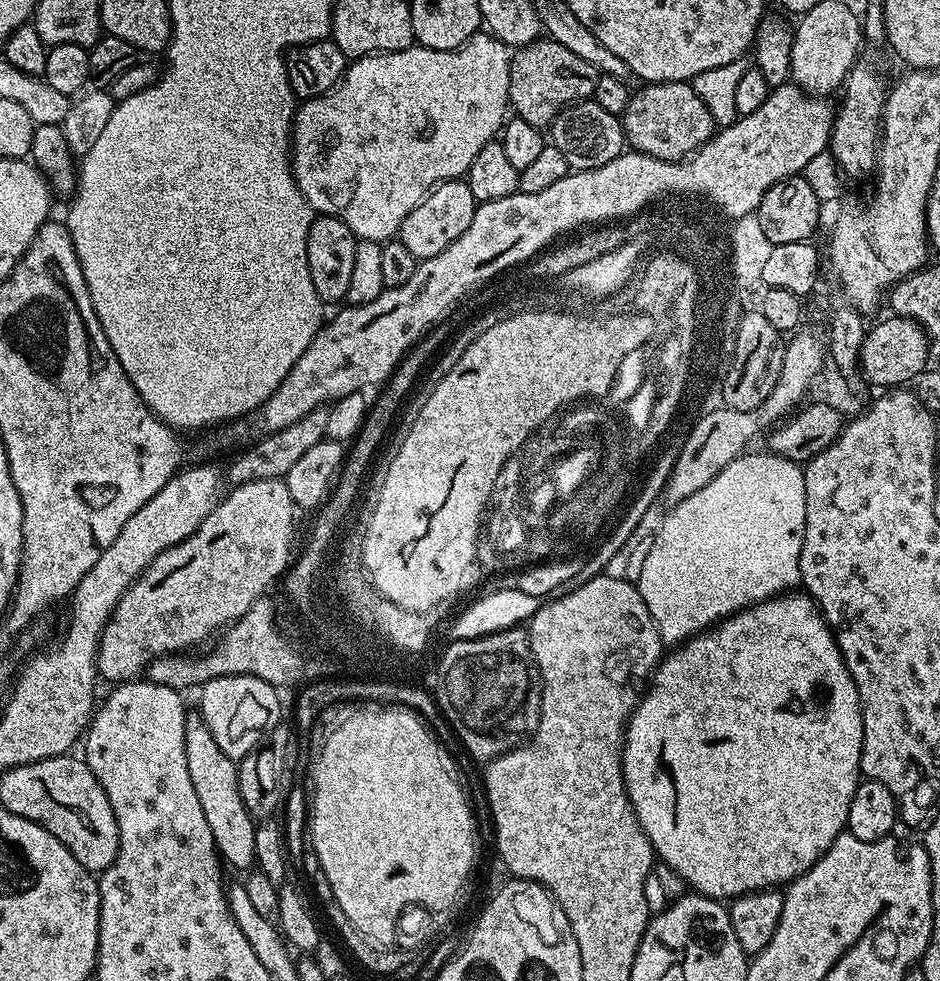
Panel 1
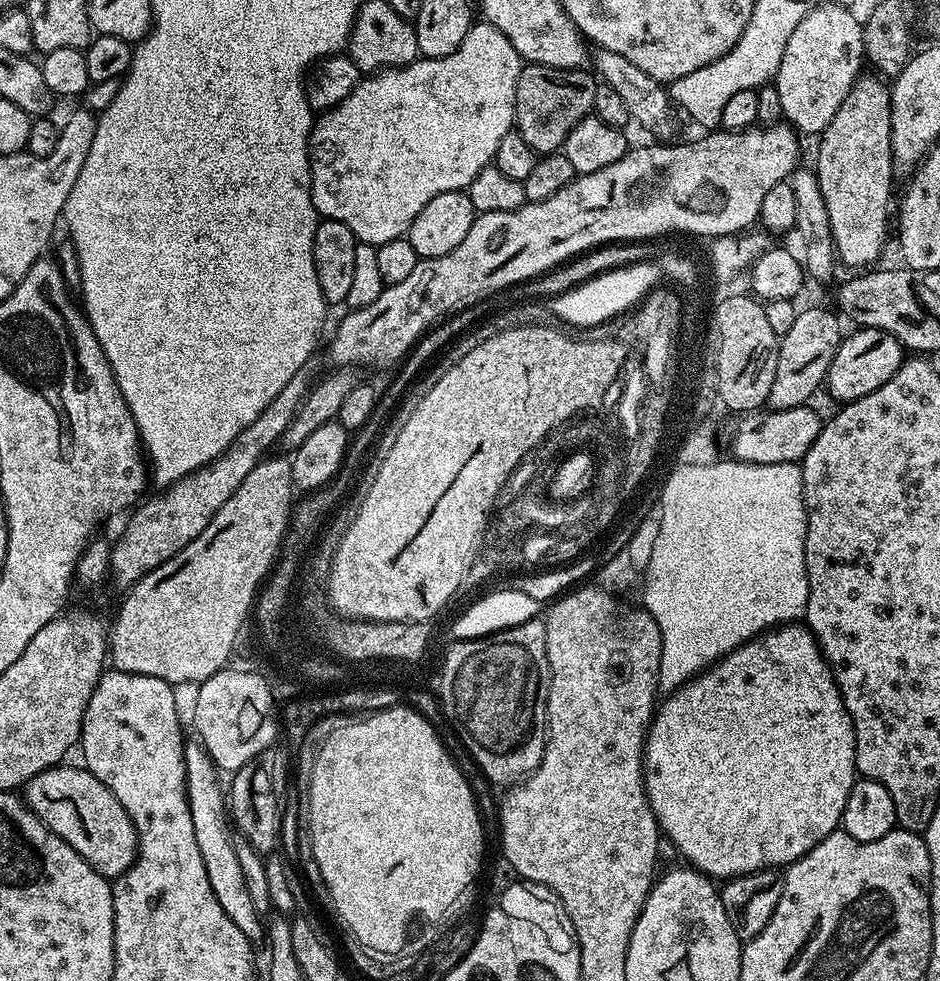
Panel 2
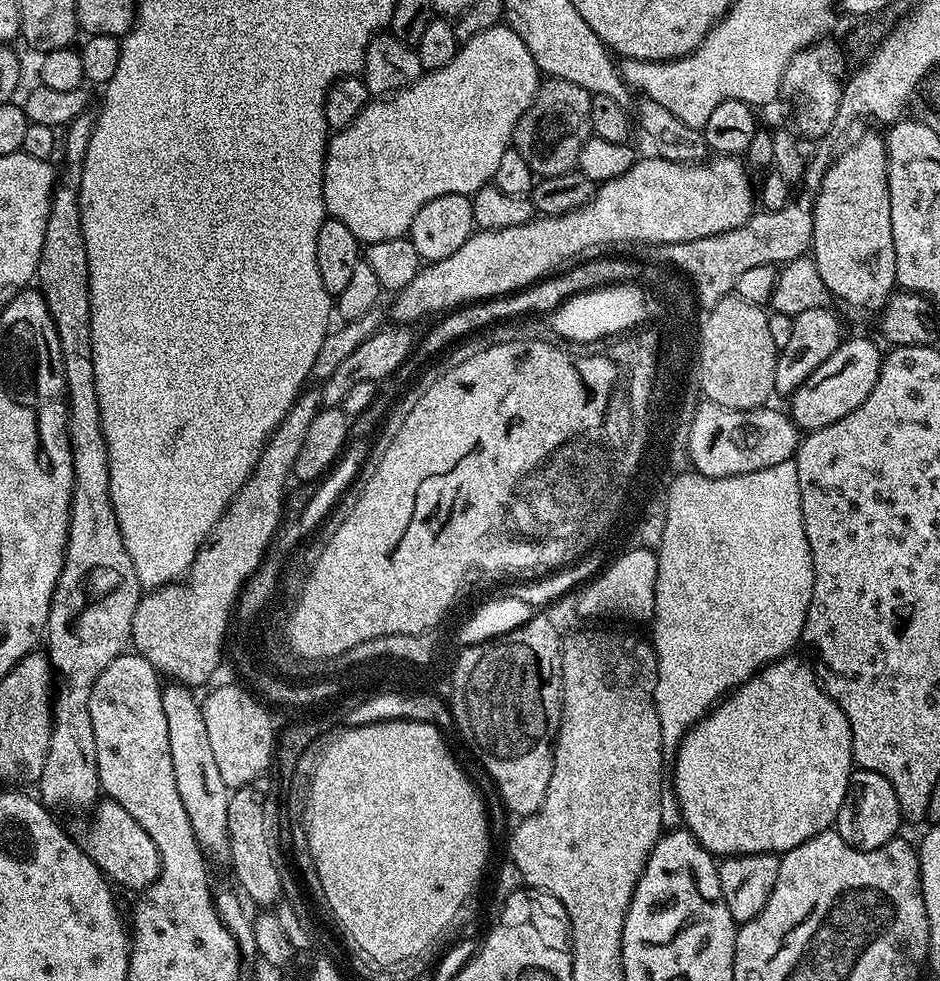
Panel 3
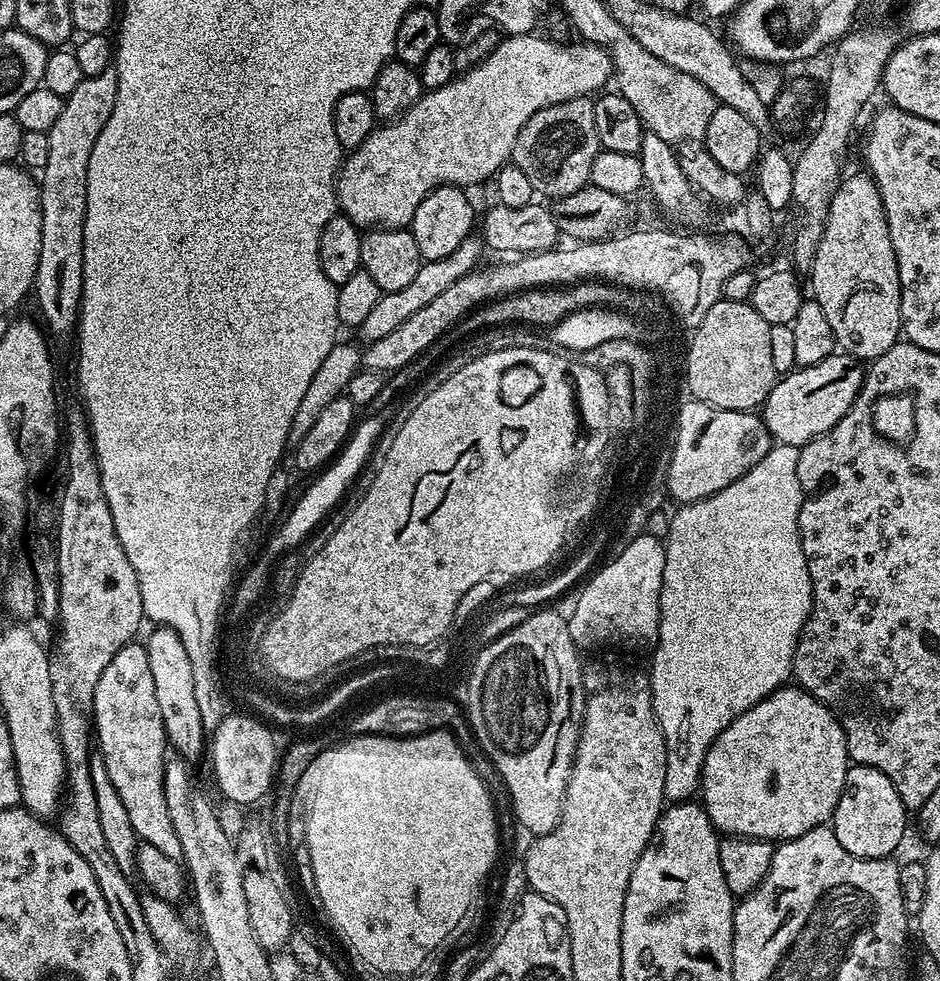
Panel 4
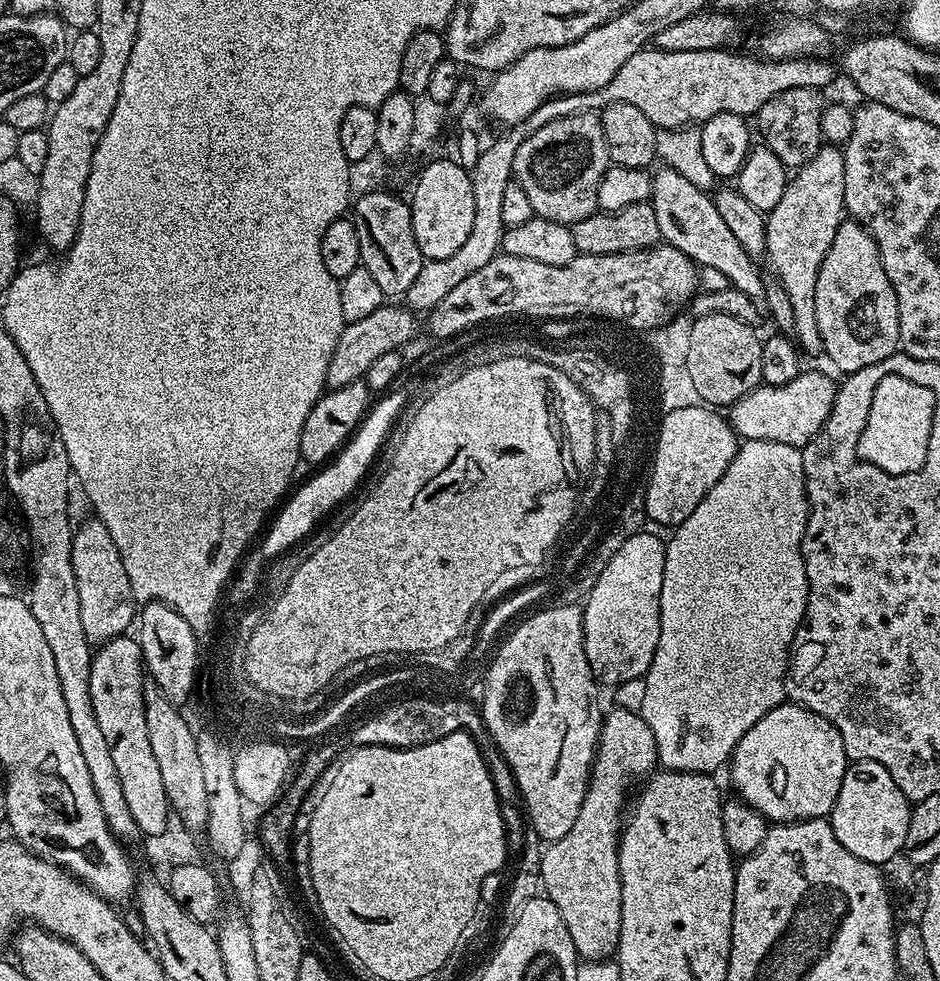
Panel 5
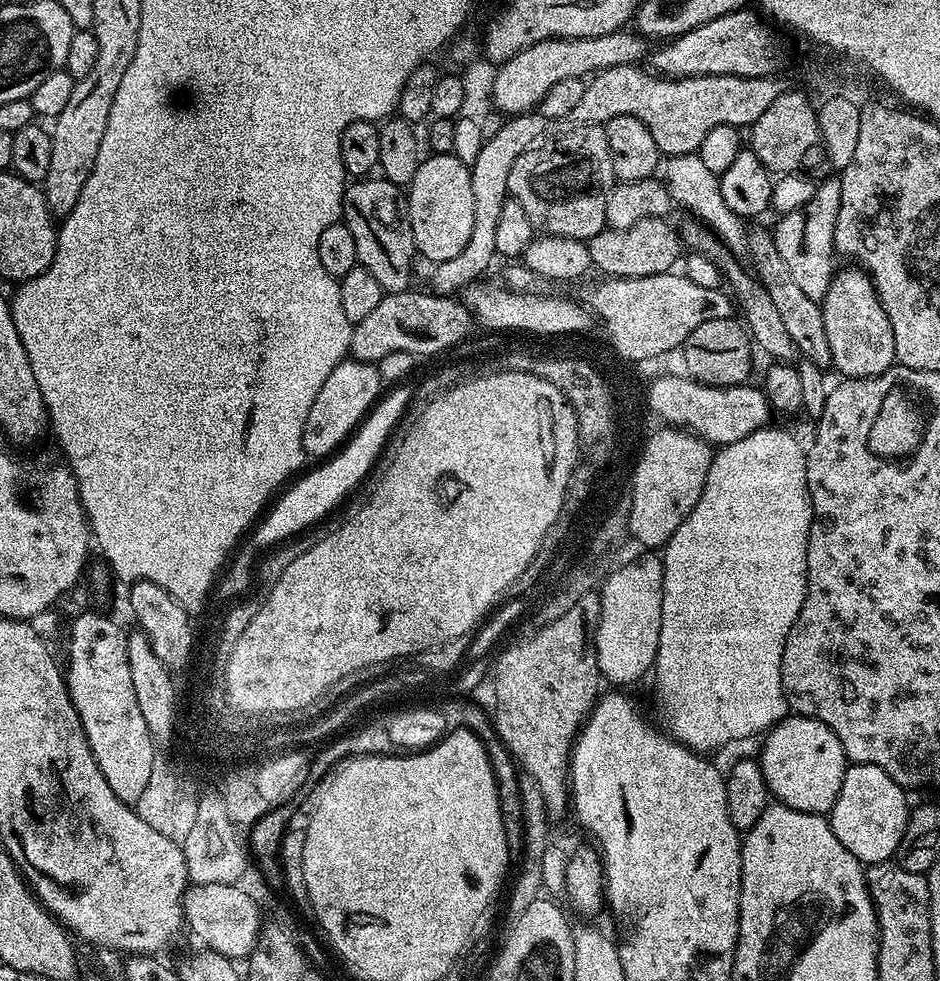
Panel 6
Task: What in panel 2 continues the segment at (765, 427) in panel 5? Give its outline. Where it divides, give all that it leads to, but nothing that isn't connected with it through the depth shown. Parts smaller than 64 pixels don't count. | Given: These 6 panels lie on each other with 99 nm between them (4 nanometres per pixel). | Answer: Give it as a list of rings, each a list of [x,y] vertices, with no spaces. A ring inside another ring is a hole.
[[[857,327],[853,336],[845,335],[840,341],[838,350],[828,367],[828,378],[826,381],[826,392],[839,402],[857,400],[882,386],[882,382],[890,382],[890,378],[900,369],[906,359],[906,349],[903,344],[894,338],[894,334],[886,334],[886,330],[874,330],[873,328]]]

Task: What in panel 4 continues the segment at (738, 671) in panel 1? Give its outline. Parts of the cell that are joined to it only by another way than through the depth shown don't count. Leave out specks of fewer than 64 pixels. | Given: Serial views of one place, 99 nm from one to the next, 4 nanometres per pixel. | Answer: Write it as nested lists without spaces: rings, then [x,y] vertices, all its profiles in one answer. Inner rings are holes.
[[[785,686],[769,694],[762,702],[750,706],[750,710],[746,710],[740,717],[734,718],[718,734],[716,740],[710,746],[708,753],[705,754],[704,765],[701,766],[700,770],[698,792],[700,796],[701,794],[704,795],[702,806],[706,810],[710,822],[716,827],[717,833],[724,836],[749,836],[750,838],[758,838],[759,840],[783,842],[798,838],[802,834],[806,834],[806,830],[810,830],[811,828],[823,828],[831,821],[834,810],[838,806],[838,798],[844,789],[849,767],[850,761],[848,759],[846,738],[844,737],[842,726],[836,720],[836,715],[825,704],[818,702],[818,698],[814,698],[809,692],[804,691],[803,688],[799,686]]]

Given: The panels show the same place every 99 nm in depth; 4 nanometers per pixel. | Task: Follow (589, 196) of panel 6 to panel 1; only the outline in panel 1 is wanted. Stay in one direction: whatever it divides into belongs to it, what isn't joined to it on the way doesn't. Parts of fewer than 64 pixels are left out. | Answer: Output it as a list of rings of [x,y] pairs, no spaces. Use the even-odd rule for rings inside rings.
[[[539,38],[524,47],[517,47],[511,53],[511,57],[508,103],[511,111],[526,122],[530,122],[530,126],[541,130],[547,129],[551,125],[553,118],[562,109],[569,108],[572,104],[578,104],[582,100],[593,99],[596,95],[598,78],[601,73],[597,72],[594,66],[590,66],[590,62],[585,62],[584,59],[578,58],[578,54],[573,54],[570,50],[566,50],[566,46],[562,46],[550,38]]]

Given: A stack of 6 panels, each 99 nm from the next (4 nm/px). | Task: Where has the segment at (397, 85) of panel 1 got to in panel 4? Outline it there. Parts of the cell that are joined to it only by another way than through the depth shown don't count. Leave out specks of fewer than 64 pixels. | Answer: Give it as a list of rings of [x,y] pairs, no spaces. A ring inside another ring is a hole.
[[[505,35],[499,41],[497,47],[471,69],[461,71],[446,86],[425,91],[421,95],[420,100],[414,102],[414,106],[410,106],[410,110],[406,110],[400,117],[391,122],[381,123],[366,138],[366,142],[362,142],[356,148],[351,149],[343,157],[340,165],[340,175],[336,178],[336,202],[339,211],[343,215],[349,216],[356,225],[364,230],[371,230],[377,226],[381,228],[407,229],[414,218],[414,210],[418,210],[418,206],[422,206],[422,198],[429,196],[436,188],[469,186],[468,184],[480,184],[483,180],[491,181],[498,169],[511,161],[514,142],[518,142],[518,134],[522,130],[522,126],[526,126],[526,122],[530,122],[530,118],[534,114],[538,114],[538,110],[542,110],[546,106],[554,106],[558,102],[564,102],[570,98],[578,98],[579,96],[591,97],[593,94],[599,93],[607,85],[604,84],[607,80],[611,81],[613,79],[612,60],[608,57],[608,52],[604,48],[599,48],[598,45],[587,42],[575,42],[576,44],[570,46],[555,44],[552,40],[543,40],[542,37],[536,35]]]

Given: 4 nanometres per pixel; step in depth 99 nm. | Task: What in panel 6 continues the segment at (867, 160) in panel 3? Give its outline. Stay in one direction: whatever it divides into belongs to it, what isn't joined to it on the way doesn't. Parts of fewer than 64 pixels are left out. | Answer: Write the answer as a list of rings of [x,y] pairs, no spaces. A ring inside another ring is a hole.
[[[844,266],[833,275],[830,282],[830,290],[826,290],[820,309],[826,322],[826,342],[830,342],[831,367],[837,368],[841,377],[849,380],[861,380],[877,376],[893,367],[897,363],[894,350],[894,330],[890,326],[890,318],[886,318],[886,310],[876,293],[876,287],[867,272],[859,266]]]

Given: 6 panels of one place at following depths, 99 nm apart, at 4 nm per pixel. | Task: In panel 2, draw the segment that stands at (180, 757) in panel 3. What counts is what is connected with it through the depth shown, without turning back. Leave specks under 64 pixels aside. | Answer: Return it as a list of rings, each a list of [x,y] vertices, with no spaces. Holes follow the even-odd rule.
[[[199,742],[185,743],[184,765],[190,818],[194,822],[194,838],[198,841],[198,850],[202,853],[202,862],[206,865],[206,878],[210,878],[210,890],[214,890],[214,898],[218,898],[218,906],[226,910],[226,918],[230,918],[230,922],[234,922],[234,926],[242,930],[247,940],[263,941],[266,936],[266,926],[261,915],[254,910],[254,901],[250,899],[246,877],[242,875],[242,866],[238,863],[234,832],[228,827],[226,792],[222,784],[220,788],[222,773],[203,744]]]

